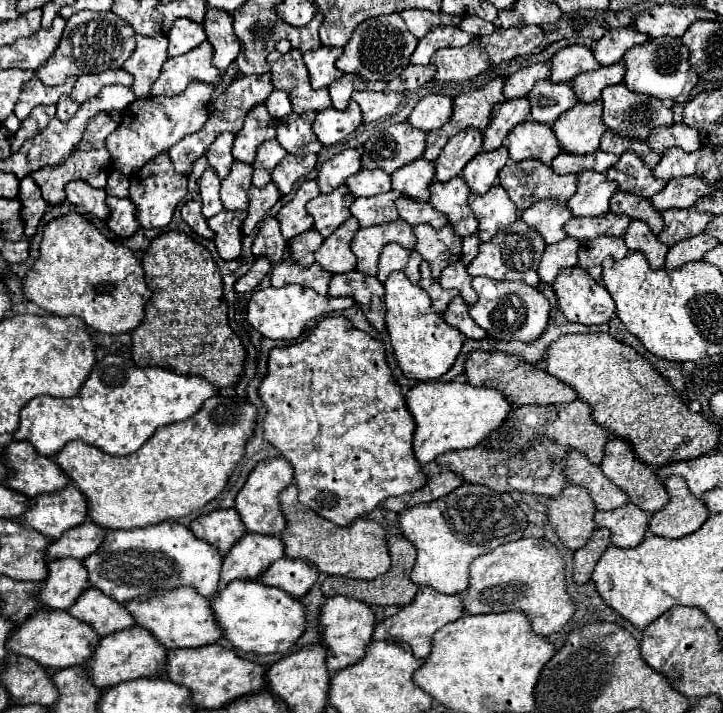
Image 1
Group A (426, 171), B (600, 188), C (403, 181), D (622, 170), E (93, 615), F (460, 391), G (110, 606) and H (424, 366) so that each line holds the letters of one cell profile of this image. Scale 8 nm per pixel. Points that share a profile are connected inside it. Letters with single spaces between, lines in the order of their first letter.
A C
B
D
E G
F
H

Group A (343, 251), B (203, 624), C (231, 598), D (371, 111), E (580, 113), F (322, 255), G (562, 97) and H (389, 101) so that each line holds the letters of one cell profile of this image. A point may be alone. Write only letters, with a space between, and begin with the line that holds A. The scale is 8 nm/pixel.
A F
B
C
D H
E
G

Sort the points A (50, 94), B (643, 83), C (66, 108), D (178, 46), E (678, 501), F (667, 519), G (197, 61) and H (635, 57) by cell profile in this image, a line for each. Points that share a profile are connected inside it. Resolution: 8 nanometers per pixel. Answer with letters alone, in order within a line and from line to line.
A
B H
C
D
E F
G

